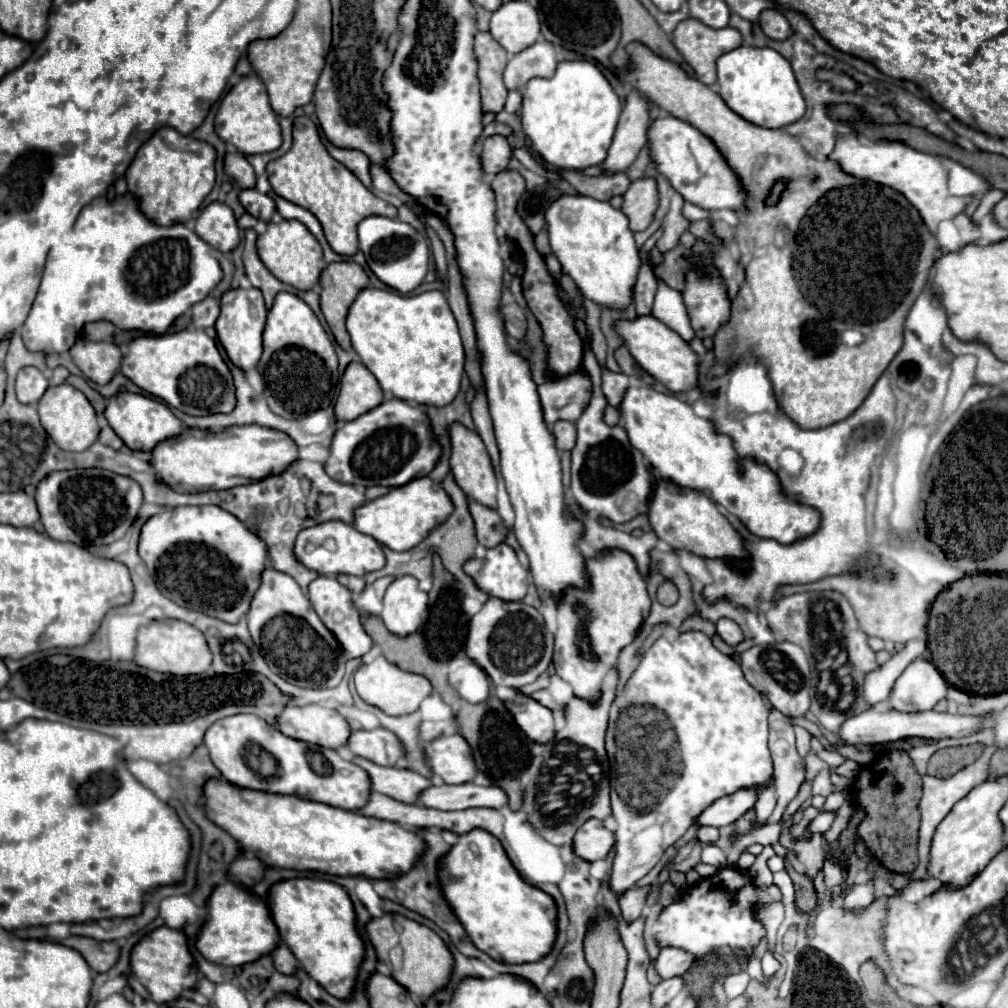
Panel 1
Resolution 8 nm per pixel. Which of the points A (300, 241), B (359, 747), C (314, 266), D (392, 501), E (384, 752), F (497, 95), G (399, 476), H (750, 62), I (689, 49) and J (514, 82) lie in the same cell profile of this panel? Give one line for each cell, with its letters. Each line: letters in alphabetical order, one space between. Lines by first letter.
A C
B E
D
F
G
H
I
J

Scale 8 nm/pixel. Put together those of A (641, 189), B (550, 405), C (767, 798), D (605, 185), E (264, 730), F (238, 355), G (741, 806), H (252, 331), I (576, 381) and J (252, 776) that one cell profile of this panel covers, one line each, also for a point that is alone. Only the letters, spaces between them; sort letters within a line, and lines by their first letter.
A
B I
C
D
E J
F H
G

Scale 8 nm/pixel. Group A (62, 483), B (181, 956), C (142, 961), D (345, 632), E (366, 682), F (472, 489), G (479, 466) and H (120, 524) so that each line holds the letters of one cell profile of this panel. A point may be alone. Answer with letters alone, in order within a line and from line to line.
A H
B C
D
E
F G

